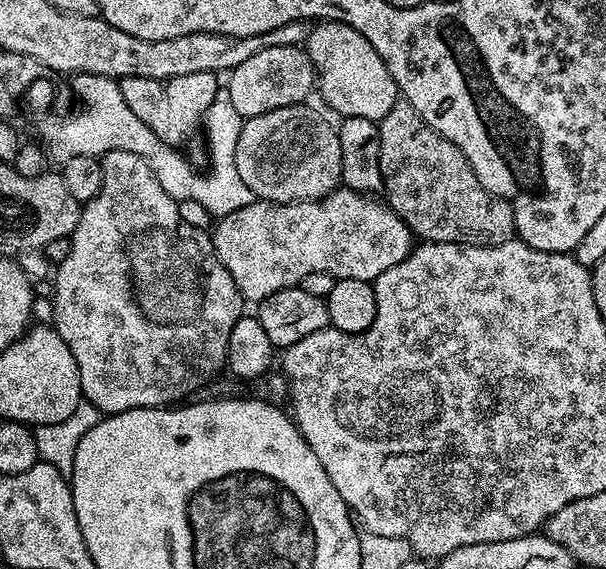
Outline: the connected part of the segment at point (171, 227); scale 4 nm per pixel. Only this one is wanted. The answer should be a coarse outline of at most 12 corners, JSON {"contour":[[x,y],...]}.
{"contour":[[103,154],[53,328],[100,414],[224,372],[245,302],[146,157]]}

